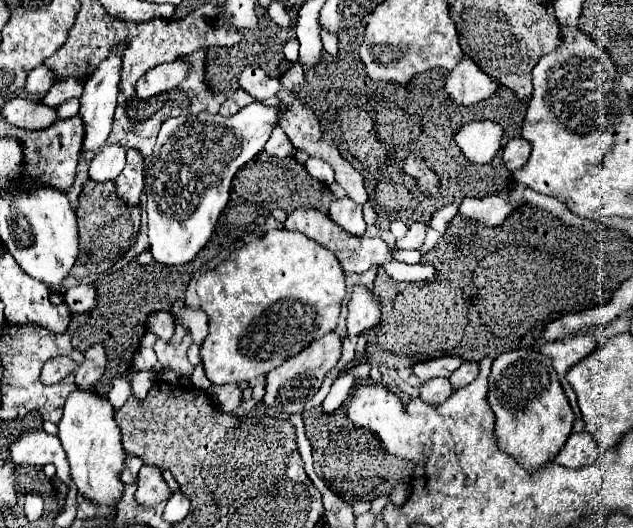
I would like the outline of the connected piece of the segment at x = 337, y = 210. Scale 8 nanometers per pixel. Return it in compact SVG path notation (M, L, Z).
M342 198L332 202L328 216L332 222L336 222L340 228L344 228L352 236L362 236L366 230L366 222L362 218L362 208L354 204L350 198Z

